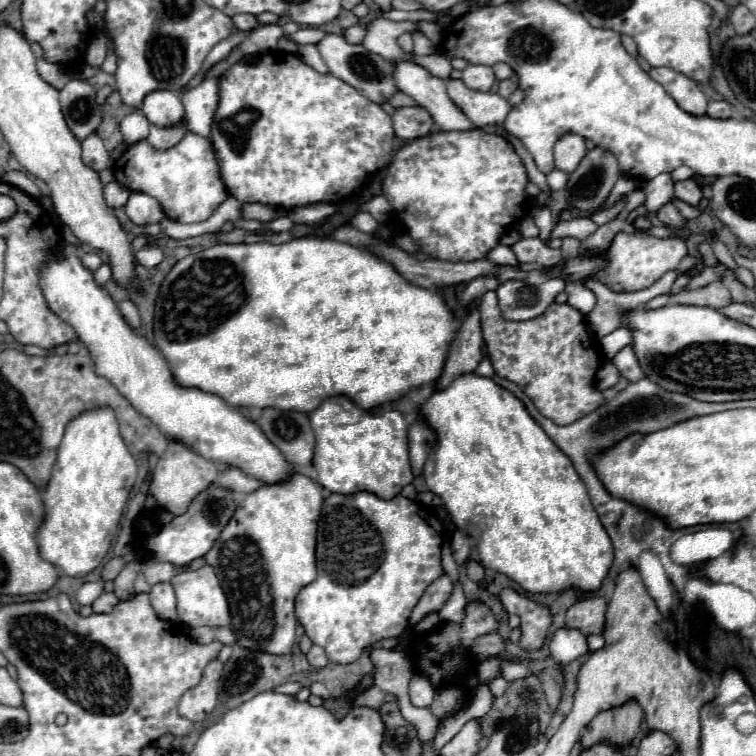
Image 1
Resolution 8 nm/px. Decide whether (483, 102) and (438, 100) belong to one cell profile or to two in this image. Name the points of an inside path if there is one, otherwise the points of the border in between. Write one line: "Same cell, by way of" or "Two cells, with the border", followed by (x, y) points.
Two cells, with the border (445, 80), (450, 99), (456, 104), (456, 107), (460, 108), (460, 111), (464, 112), (464, 115), (468, 116), (468, 119), (471, 119), (475, 128)

